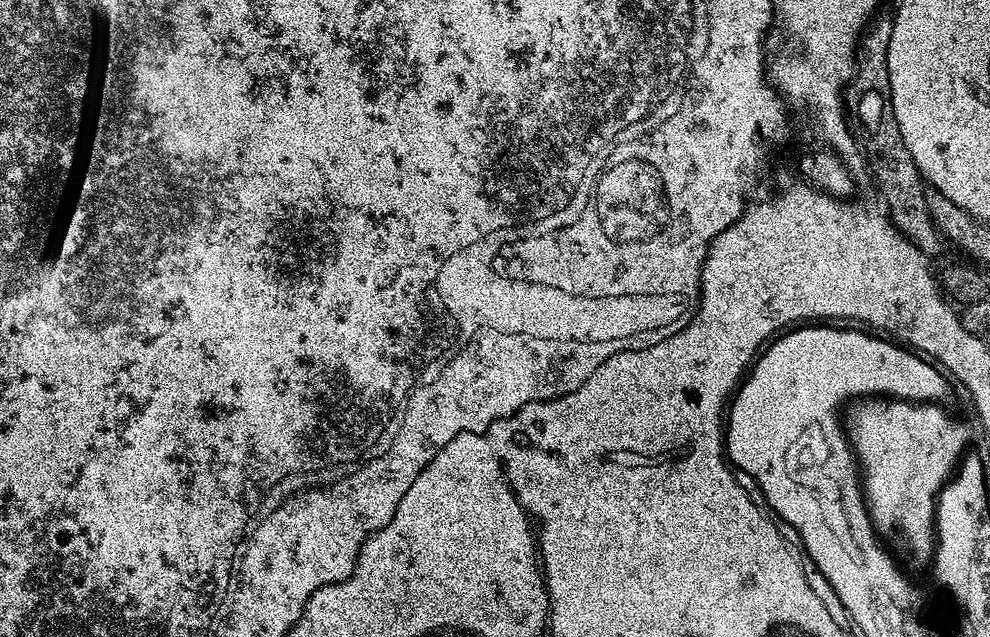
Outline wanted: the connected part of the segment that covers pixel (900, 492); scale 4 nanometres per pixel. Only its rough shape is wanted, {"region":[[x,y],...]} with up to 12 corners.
{"region":[[936,404],[846,412],[872,527],[920,562],[968,436]]}

